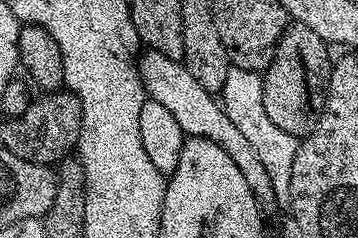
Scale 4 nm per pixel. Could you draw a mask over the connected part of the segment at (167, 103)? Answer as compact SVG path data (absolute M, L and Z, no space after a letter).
M148 49L139 56L138 66L147 98L158 101L158 105L165 107L174 116L174 121L178 121L185 136L209 139L222 149L226 149L226 153L230 153L230 161L234 161L234 165L242 169L242 177L246 177L246 185L250 185L252 194L261 204L271 204L275 193L271 187L270 176L266 173L266 167L258 159L253 146L246 141L245 135L241 134L241 130L237 130L237 126L227 117L221 100L213 92L202 89L202 85L198 85L194 77L190 77L181 60L171 59L162 53Z

